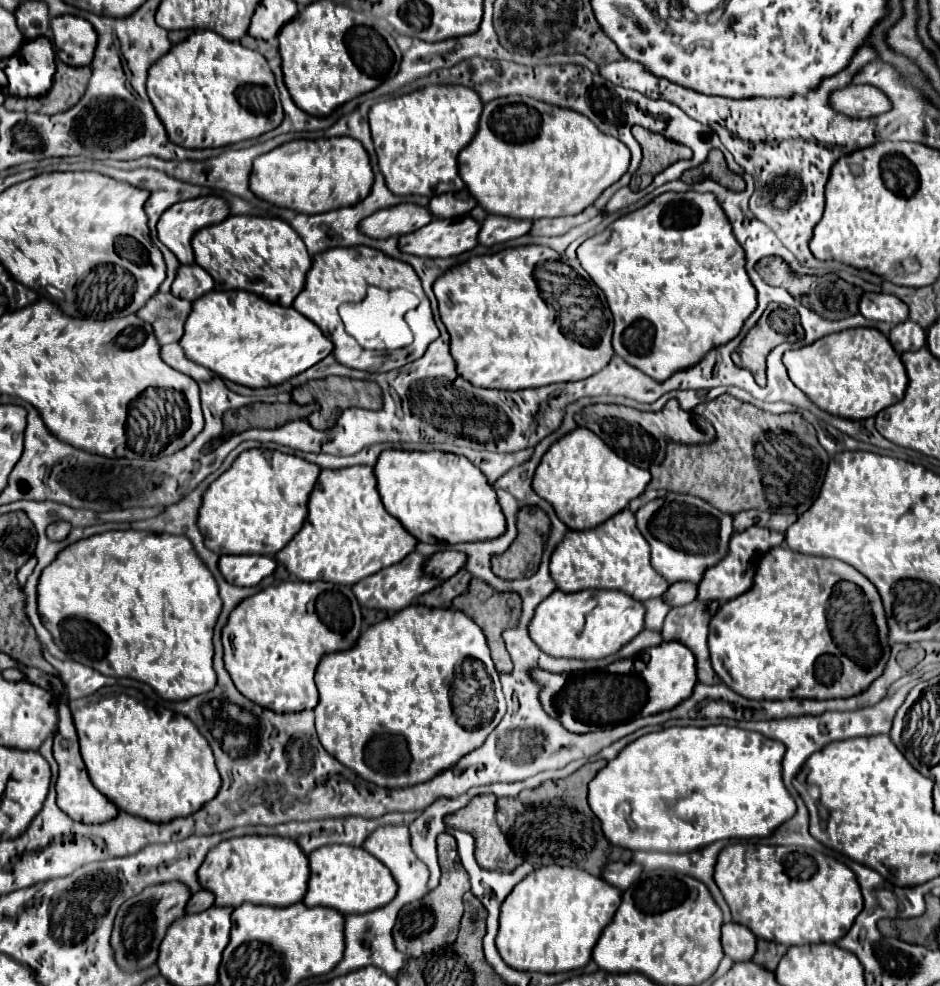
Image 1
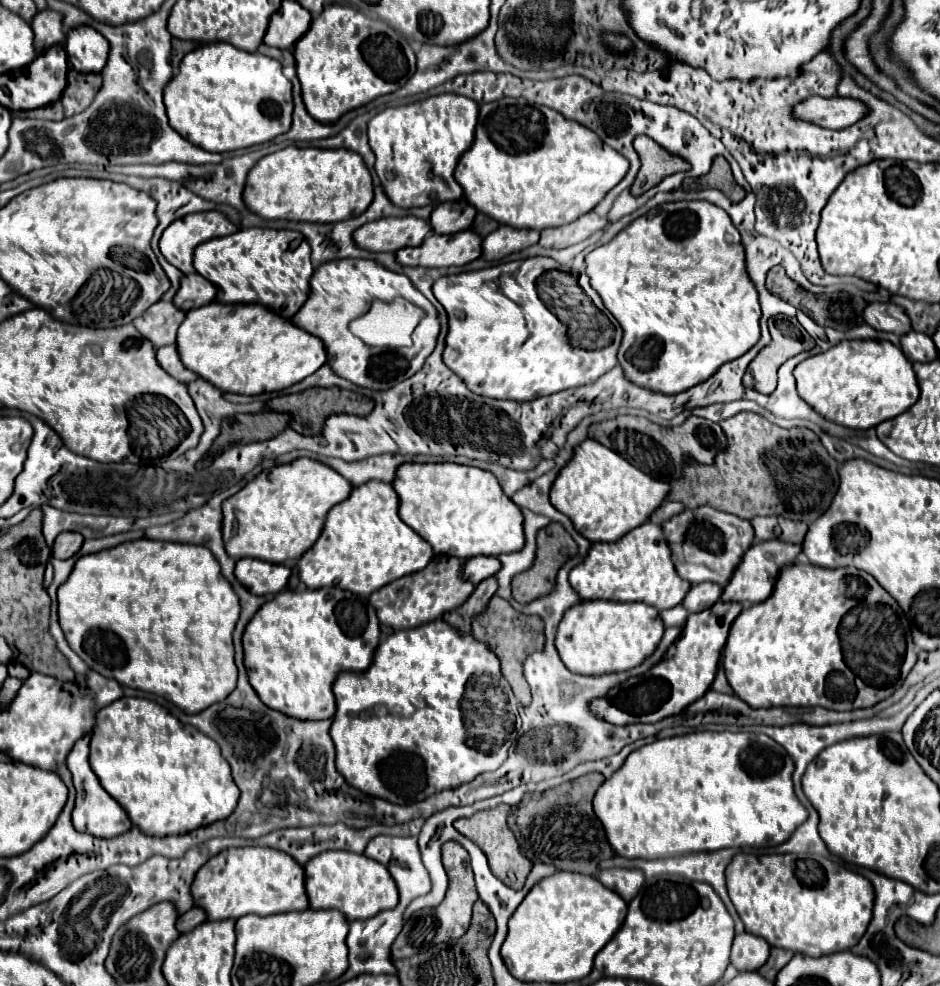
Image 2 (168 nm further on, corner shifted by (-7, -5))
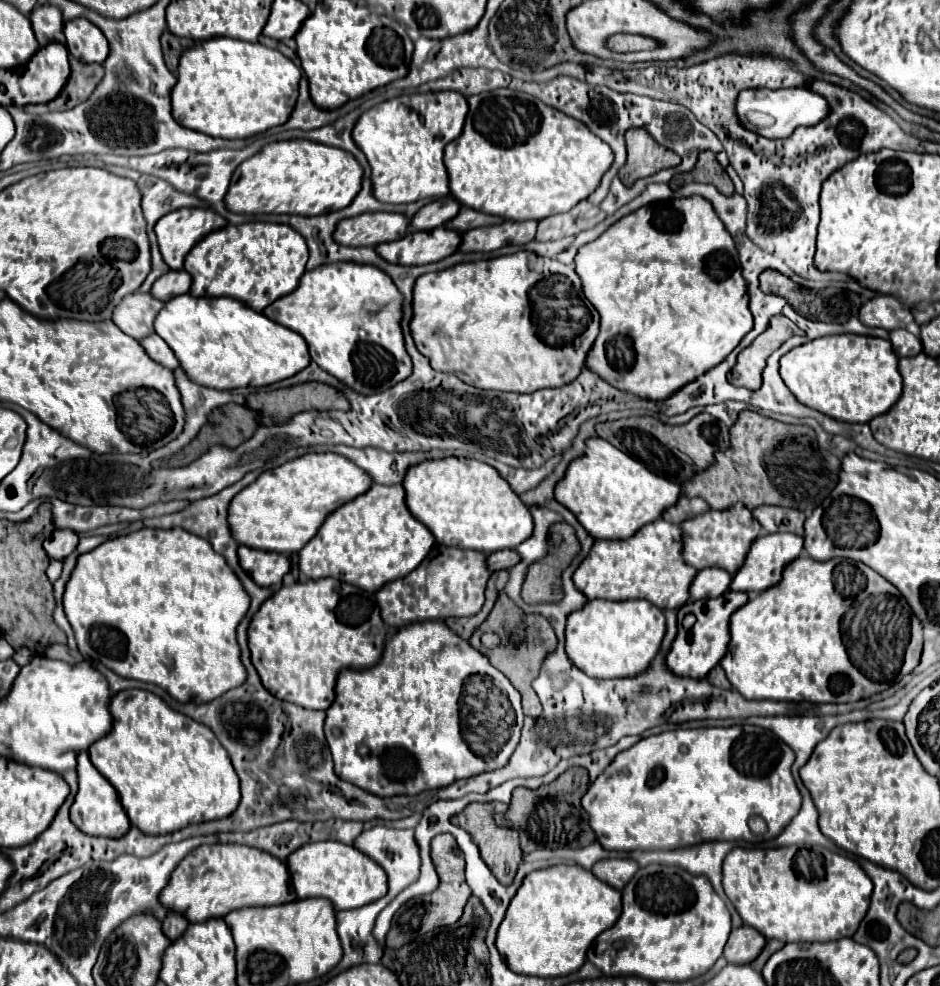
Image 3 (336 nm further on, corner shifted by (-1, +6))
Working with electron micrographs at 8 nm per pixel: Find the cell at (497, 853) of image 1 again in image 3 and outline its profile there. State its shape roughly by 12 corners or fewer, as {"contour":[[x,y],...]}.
{"contour":[[474,802],[452,824],[464,828],[482,860],[510,886],[522,860],[518,832],[500,828],[500,802]]}

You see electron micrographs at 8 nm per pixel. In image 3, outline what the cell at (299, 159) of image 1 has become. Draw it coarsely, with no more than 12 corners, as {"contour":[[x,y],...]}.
{"contour":[[310,140],[240,164],[226,206],[316,216],[346,208],[362,168]]}

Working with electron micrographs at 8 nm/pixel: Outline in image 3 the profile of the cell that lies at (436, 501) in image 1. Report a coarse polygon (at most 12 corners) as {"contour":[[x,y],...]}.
{"contour":[[424,460],[402,486],[436,542],[516,548],[532,516],[498,472]]}

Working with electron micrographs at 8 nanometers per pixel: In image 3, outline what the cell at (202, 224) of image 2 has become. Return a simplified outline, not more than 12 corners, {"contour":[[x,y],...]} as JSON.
{"contour":[[206,208],[162,216],[154,232],[164,262],[182,270],[188,250],[228,222]]}

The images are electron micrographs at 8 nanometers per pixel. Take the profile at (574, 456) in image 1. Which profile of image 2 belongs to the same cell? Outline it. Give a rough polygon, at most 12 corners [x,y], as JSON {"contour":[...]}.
{"contour":[[586,439],[552,505],[592,543],[618,541],[670,485]]}

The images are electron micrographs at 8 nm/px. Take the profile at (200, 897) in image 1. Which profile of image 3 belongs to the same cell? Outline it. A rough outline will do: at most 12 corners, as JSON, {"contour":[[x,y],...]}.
{"contour":[[168,912],[162,930],[176,940],[188,926],[180,912]]}

